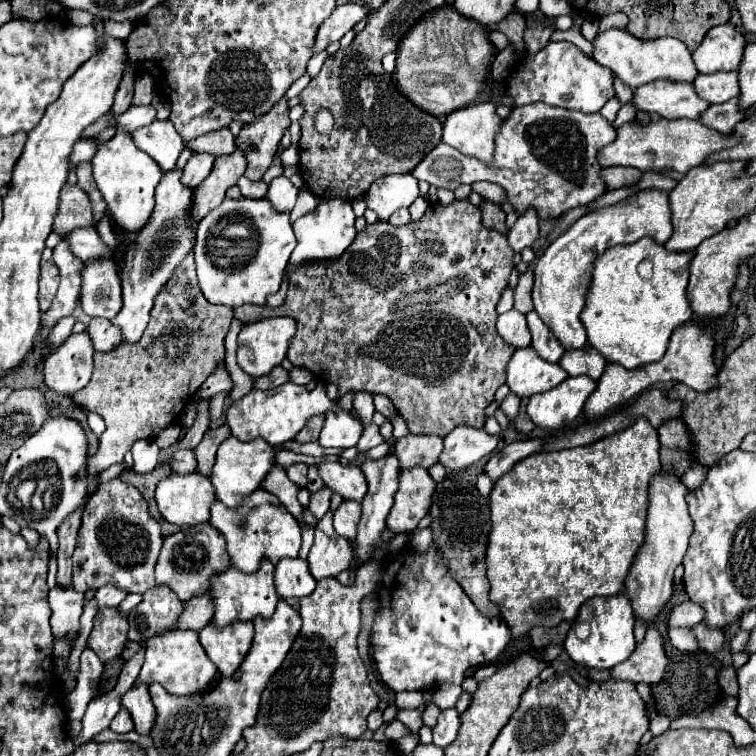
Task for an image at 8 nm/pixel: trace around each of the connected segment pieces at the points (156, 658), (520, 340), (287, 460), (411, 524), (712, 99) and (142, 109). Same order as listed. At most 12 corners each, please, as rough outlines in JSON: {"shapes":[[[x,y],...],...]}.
{"shapes":[[[195,631],[147,639],[137,683],[173,695],[217,677]],[[499,315],[497,331],[513,347],[529,347],[525,315]],[[277,450],[276,465],[285,469],[293,463],[315,466],[324,461],[339,461],[338,455],[314,458]],[[403,469],[387,527],[411,533],[429,513],[437,483]],[[737,71],[697,75],[697,93],[725,103],[739,95]],[[152,105],[129,106],[117,119],[117,129],[133,133],[151,125]]]}

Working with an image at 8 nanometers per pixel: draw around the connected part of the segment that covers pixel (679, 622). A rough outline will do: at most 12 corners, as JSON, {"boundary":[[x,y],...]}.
{"boundary":[[693,601],[677,605],[669,627],[695,627],[703,609]]}

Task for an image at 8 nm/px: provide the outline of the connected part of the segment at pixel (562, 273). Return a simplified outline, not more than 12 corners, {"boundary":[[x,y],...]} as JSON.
{"boundary":[[669,193],[583,215],[535,263],[533,303],[565,349],[605,249],[671,237]]}

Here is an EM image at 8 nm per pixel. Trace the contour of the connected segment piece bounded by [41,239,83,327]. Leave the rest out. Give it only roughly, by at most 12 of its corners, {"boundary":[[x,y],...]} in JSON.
{"boundary":[[65,239],[53,249],[61,285],[43,327],[73,315],[81,293],[83,261]]}

